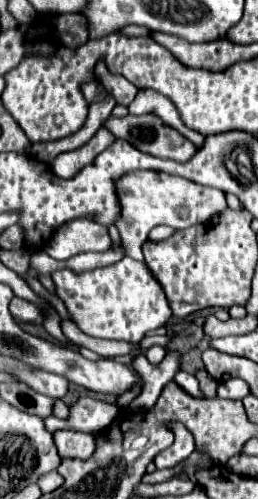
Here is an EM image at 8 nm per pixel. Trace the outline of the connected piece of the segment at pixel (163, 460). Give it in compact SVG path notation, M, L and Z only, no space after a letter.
M166 423L166 427L172 429L174 443L154 457L156 469L172 469L176 463L182 463L194 451L192 433L182 423Z

